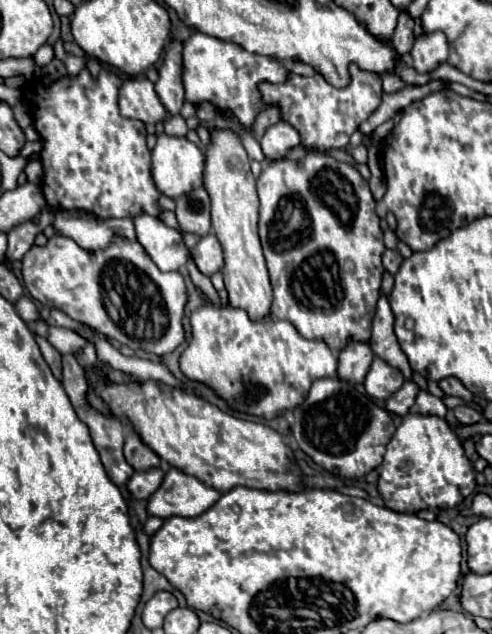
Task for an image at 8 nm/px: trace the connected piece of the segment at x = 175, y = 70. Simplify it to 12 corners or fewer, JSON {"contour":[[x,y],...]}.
{"contour":[[182,43],[168,51],[154,83],[168,117],[180,115],[184,87],[180,85]]}

